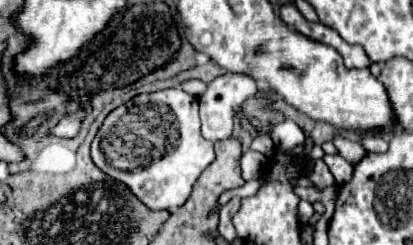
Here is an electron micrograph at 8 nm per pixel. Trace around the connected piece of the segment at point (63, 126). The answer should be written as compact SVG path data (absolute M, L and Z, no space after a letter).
M84 111L78 115L66 115L60 119L60 123L54 127L54 135L58 137L74 137L80 129L80 119L84 117Z

